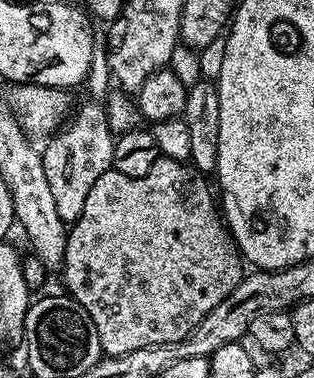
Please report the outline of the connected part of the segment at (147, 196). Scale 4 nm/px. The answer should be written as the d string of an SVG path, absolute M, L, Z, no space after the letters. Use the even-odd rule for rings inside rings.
M160 155L140 177L121 175L114 167L105 171L93 188L89 190L89 196L85 199L85 208L81 215L67 230L67 242L65 243L65 255L61 266L63 281L67 284L66 292L75 298L85 311L89 311L89 319L93 319L93 327L97 327L97 335L106 338L107 321L123 321L123 341L127 349L149 348L151 344L175 343L185 339L191 331L208 315L213 307L221 303L237 287L237 283L245 276L245 265L240 254L231 240L230 232L217 208L217 199L211 195L211 189L207 186L208 178L200 173L192 164L177 159L169 159Z

